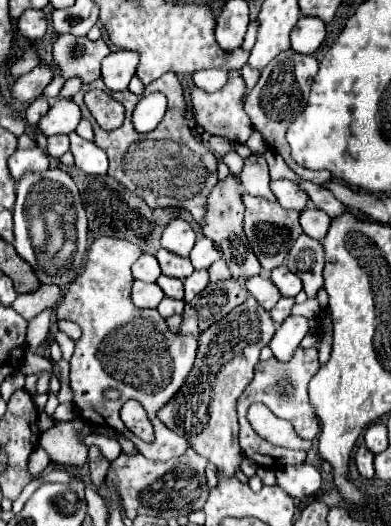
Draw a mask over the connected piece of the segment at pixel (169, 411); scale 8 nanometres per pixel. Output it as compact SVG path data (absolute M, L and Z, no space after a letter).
M247 297L245 303L241 303L229 315L225 315L221 321L217 321L215 325L211 325L207 331L201 333L197 361L195 361L195 367L193 367L189 379L185 381L181 391L157 413L157 417L167 427L171 427L175 433L185 435L189 439L191 447L199 455L207 457L217 467L217 473L223 477L233 477L243 461L243 453L241 453L241 447L237 441L239 423L237 423L235 399L243 393L247 383L253 379L253 369L259 363L259 353L273 339L273 335L275 335L275 323L273 323L269 311L265 311L253 297Z

